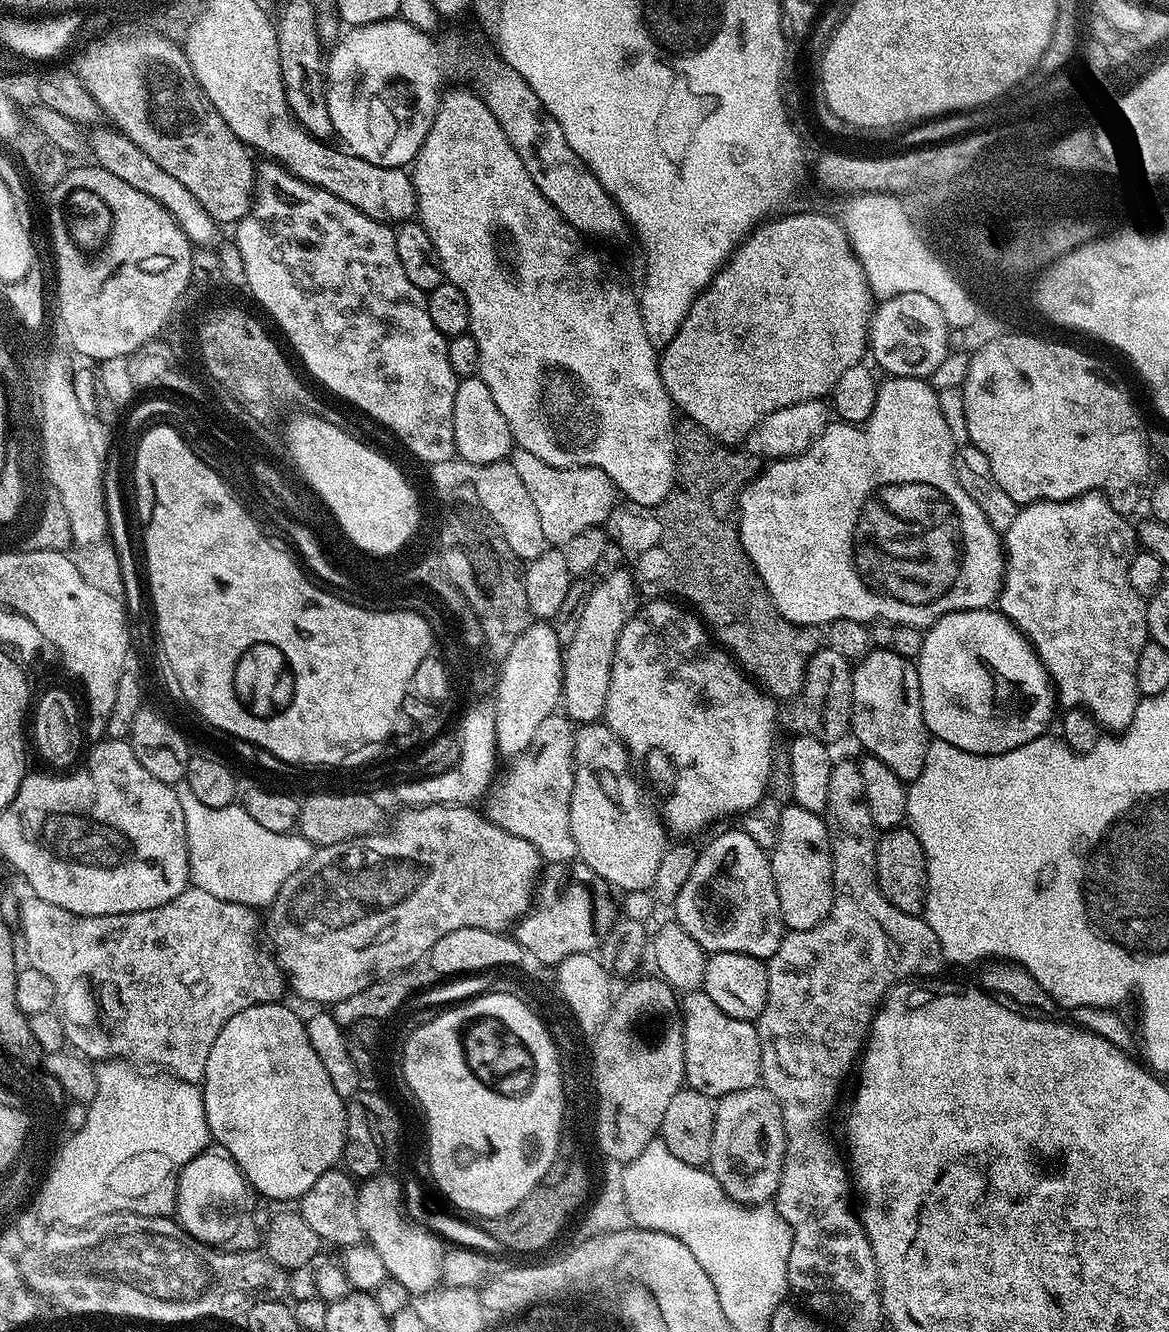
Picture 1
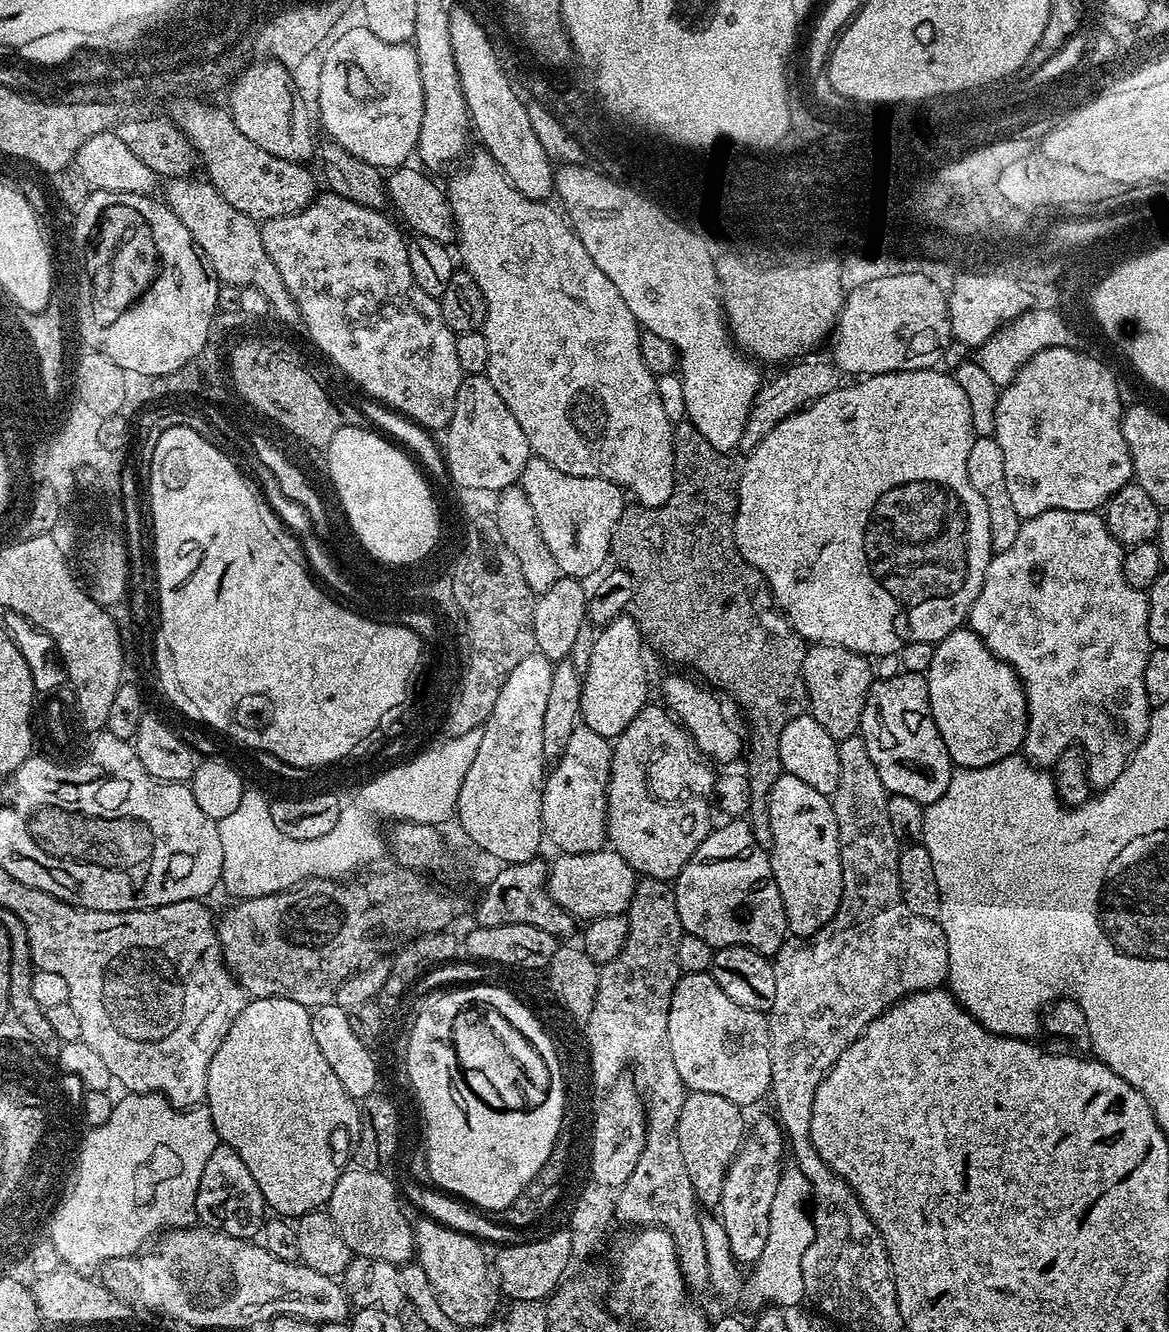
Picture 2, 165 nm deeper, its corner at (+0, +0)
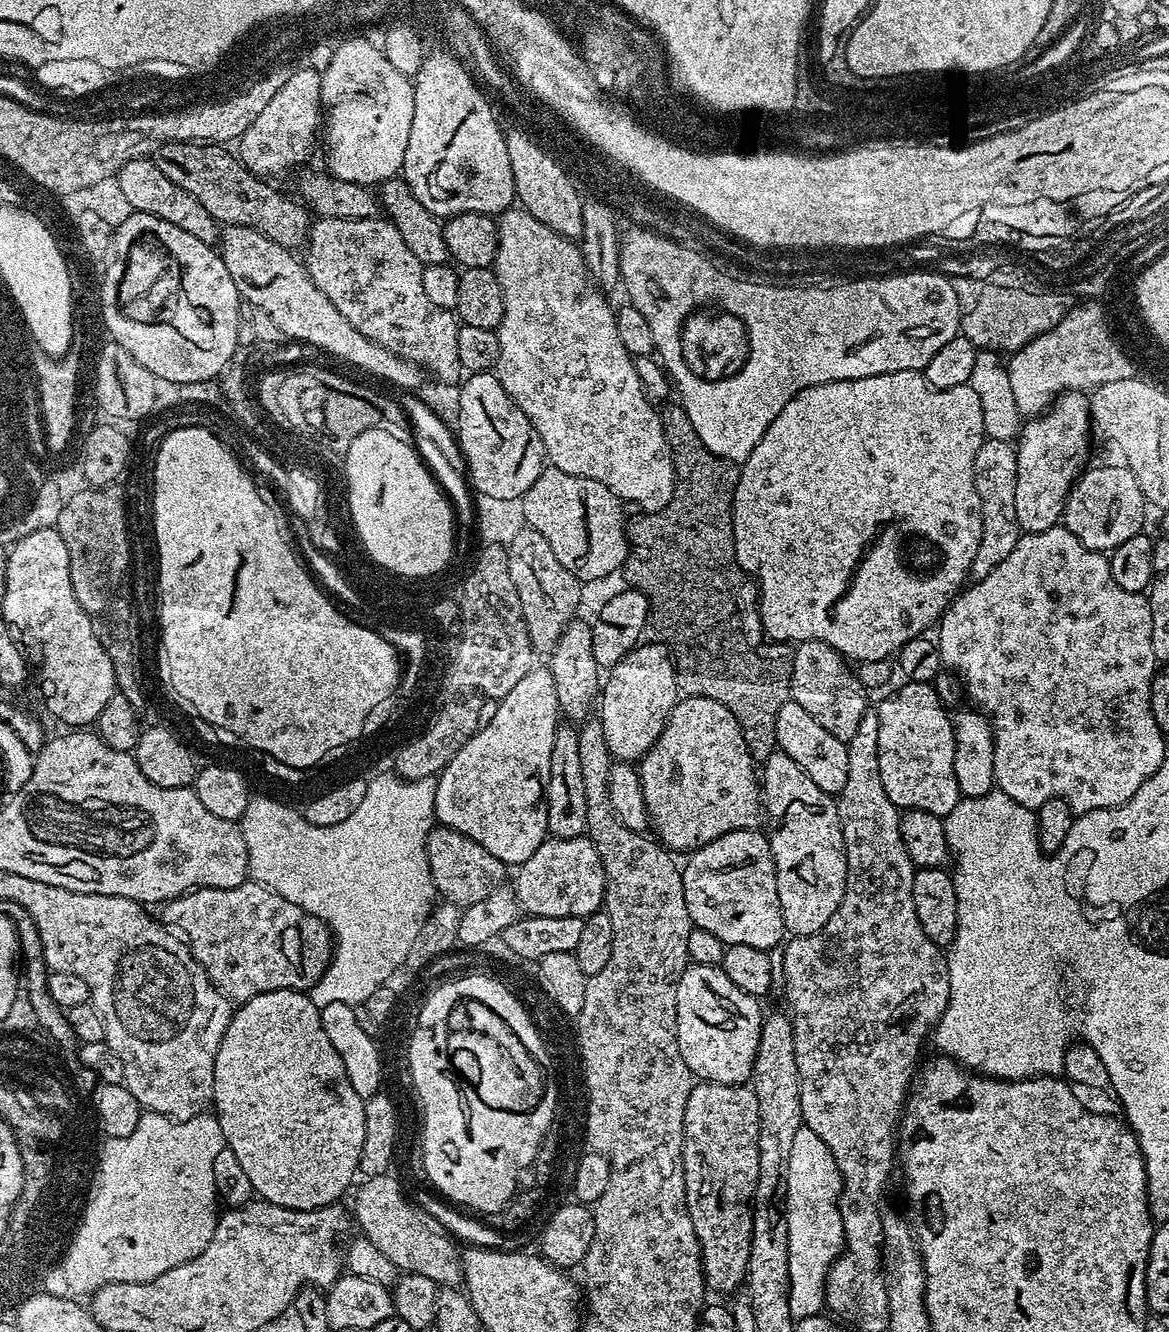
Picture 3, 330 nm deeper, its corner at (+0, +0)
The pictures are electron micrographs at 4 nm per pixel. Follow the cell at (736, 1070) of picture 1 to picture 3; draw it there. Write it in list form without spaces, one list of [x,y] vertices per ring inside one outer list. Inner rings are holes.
[[[689,963],[687,970],[682,974],[682,978],[678,982],[678,1006],[676,1007],[676,1013],[678,1014],[678,1050],[682,1050],[682,1058],[686,1061],[686,1066],[690,1066],[693,1077],[710,1084],[747,1085],[751,1081],[752,1067],[754,1066],[754,1058],[758,1054],[758,1040],[762,1034],[765,1017],[765,1013],[763,1011],[760,1012],[760,1004],[761,1001],[757,997],[738,990],[738,986],[734,986],[734,982],[730,982],[730,978],[726,978],[723,968]]]

